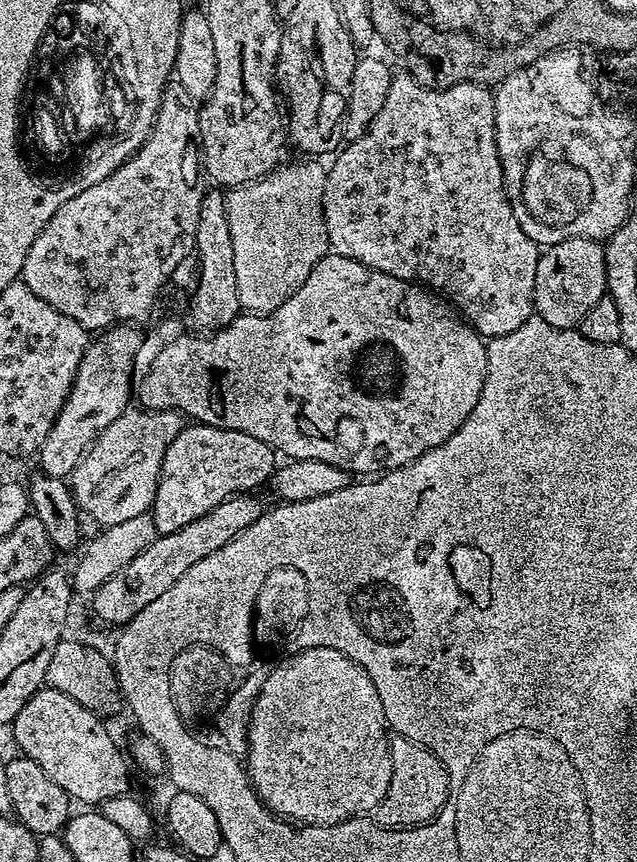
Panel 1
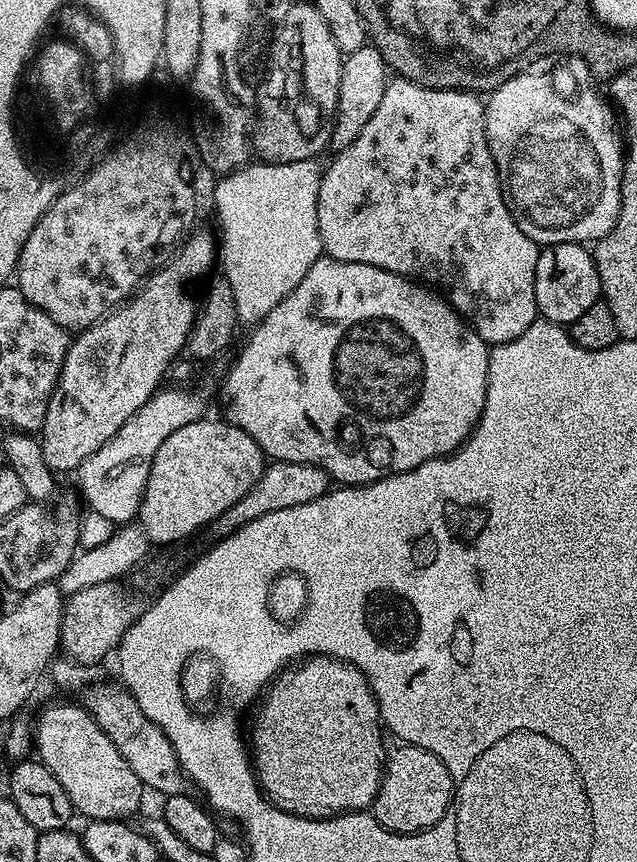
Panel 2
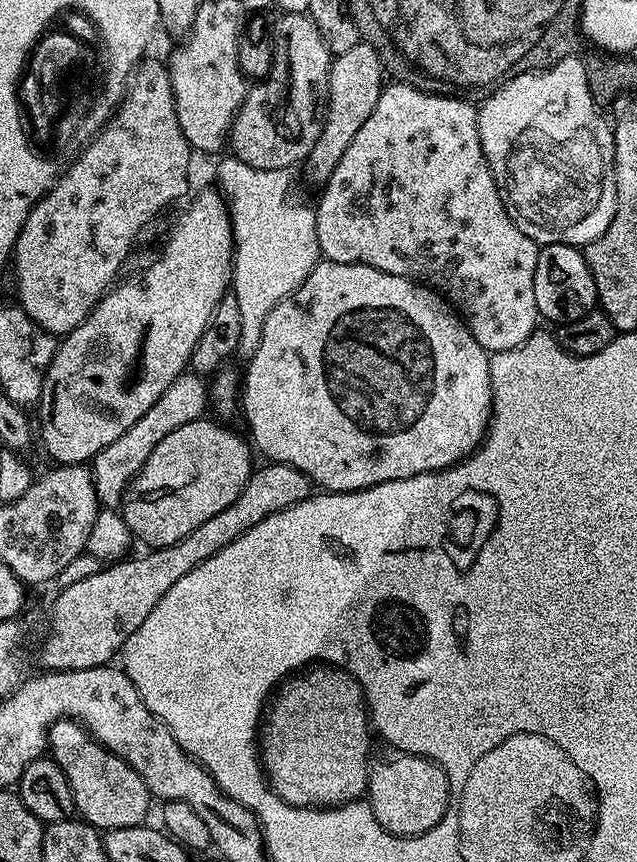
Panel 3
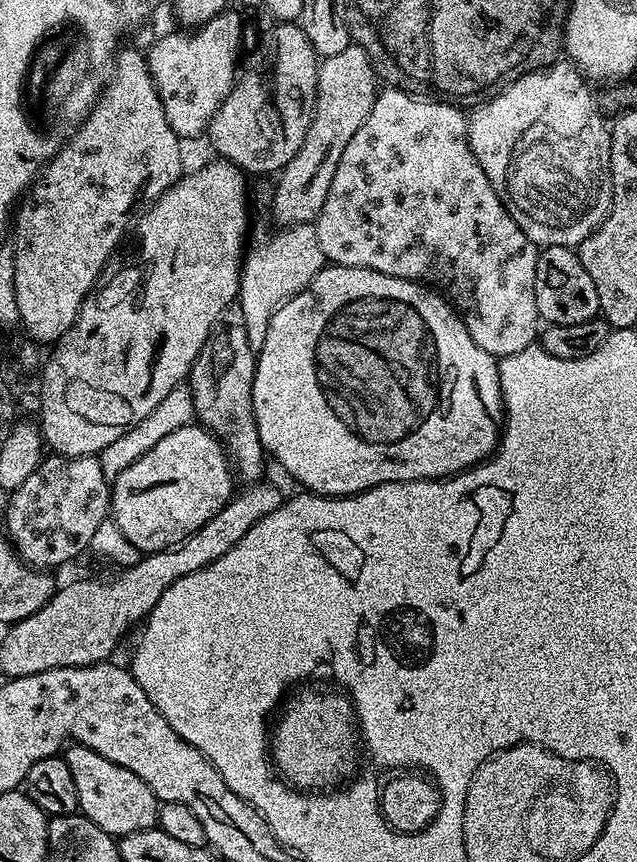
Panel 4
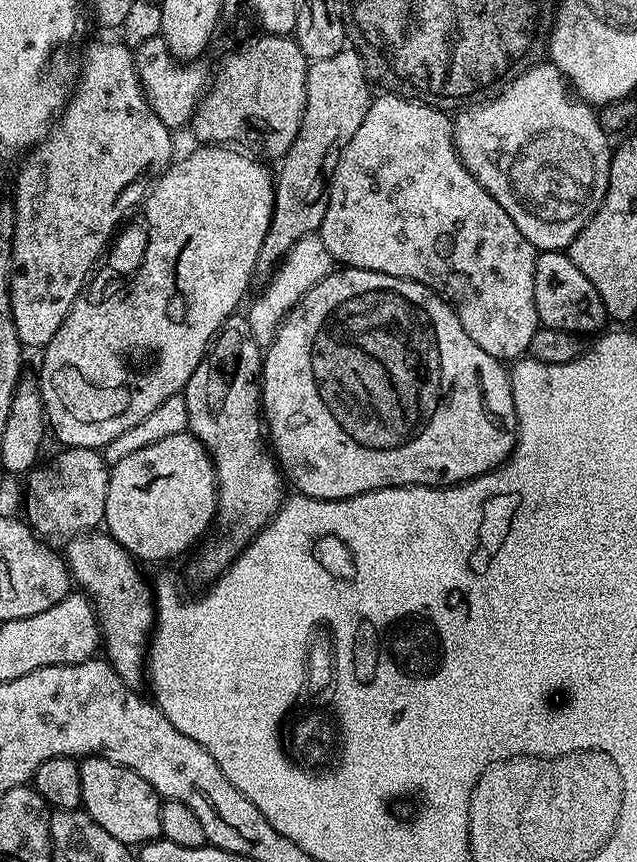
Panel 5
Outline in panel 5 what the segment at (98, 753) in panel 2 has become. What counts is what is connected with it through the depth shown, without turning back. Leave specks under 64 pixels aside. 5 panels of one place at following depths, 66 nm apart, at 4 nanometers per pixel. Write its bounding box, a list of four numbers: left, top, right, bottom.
[79,756,162,846]

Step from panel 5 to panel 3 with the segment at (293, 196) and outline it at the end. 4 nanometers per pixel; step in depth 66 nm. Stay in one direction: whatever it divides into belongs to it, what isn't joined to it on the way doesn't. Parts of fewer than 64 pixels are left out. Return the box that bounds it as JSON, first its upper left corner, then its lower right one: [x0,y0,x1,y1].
[302,42,386,186]

